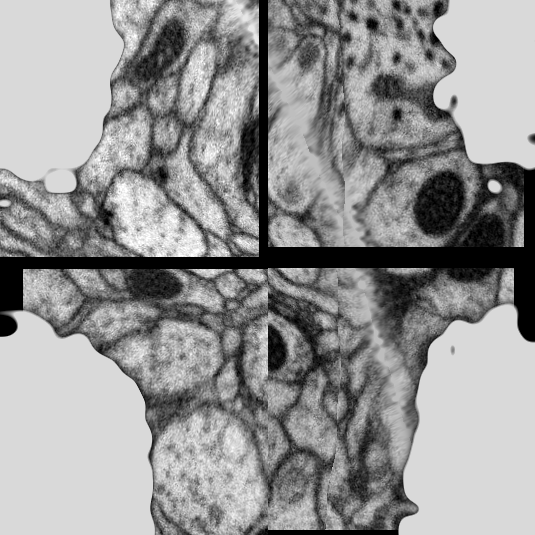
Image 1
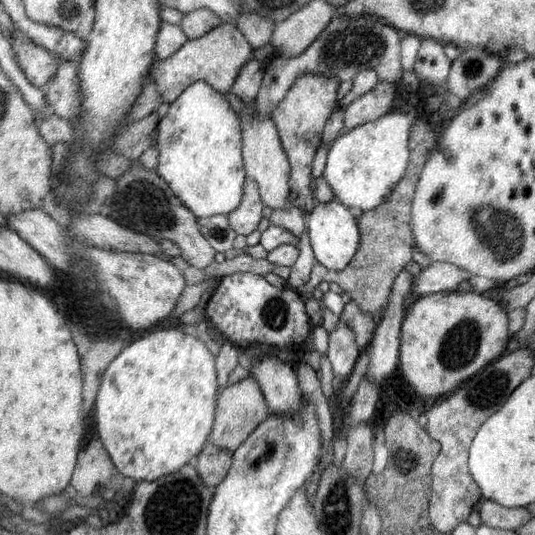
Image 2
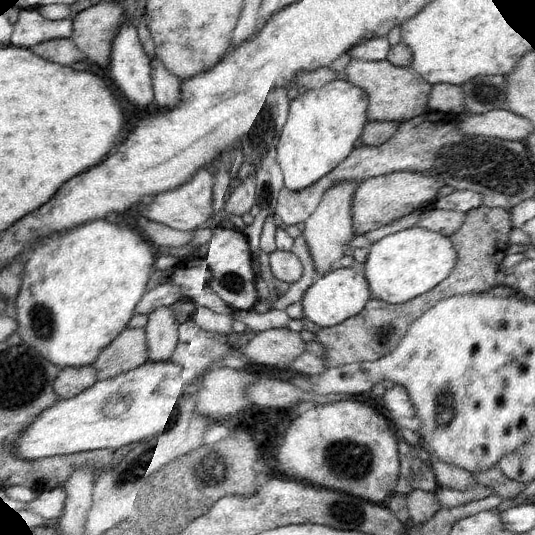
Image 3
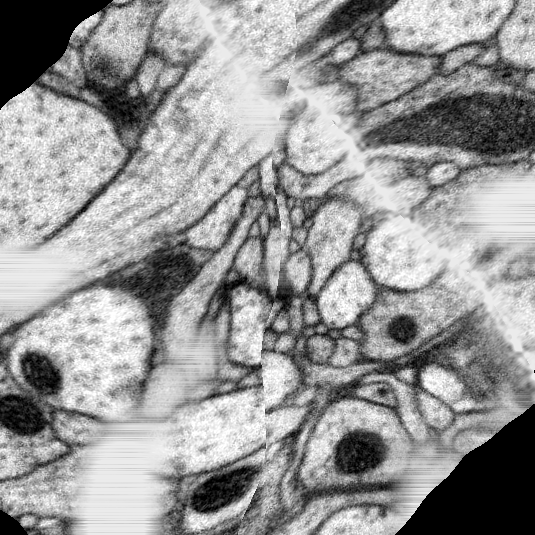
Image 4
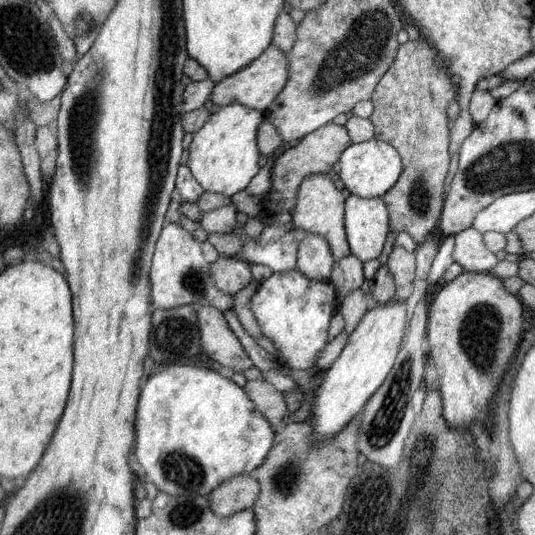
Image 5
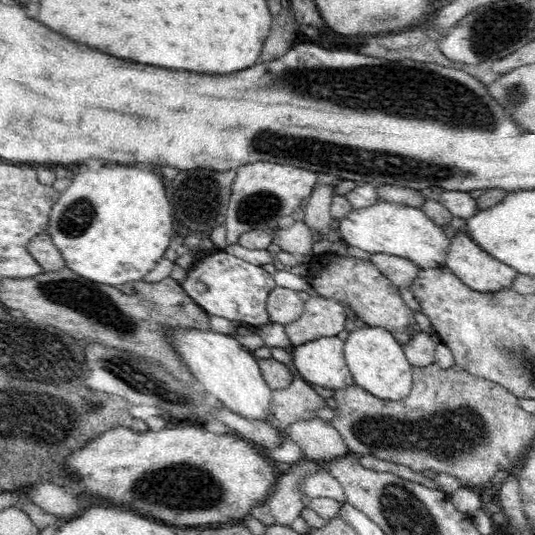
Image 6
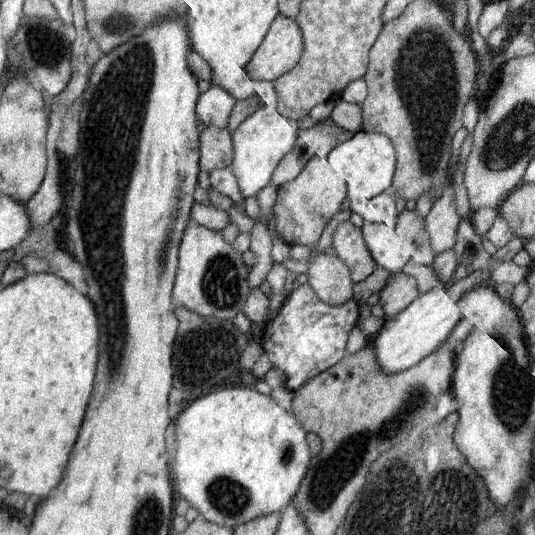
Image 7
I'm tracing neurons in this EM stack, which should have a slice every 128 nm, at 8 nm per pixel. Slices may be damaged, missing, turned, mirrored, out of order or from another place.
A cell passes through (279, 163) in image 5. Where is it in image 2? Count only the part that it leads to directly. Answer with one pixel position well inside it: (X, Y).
(310, 103)

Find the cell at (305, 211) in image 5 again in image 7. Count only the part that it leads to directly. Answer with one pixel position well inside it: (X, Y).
(347, 241)

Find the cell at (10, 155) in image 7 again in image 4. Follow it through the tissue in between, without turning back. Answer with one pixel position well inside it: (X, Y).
(123, 36)

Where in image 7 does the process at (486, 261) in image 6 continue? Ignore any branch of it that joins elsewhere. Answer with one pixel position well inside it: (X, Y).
(283, 47)

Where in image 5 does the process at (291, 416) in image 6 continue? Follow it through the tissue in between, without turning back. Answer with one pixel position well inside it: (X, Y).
(403, 265)

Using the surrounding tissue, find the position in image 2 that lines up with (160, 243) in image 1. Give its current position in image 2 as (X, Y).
(198, 187)

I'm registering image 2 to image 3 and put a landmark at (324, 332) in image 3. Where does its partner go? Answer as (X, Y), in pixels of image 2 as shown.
(356, 273)

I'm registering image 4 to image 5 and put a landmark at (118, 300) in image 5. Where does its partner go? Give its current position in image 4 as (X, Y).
(173, 208)

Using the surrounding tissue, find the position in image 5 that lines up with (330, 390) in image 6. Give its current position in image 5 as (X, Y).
(396, 221)

